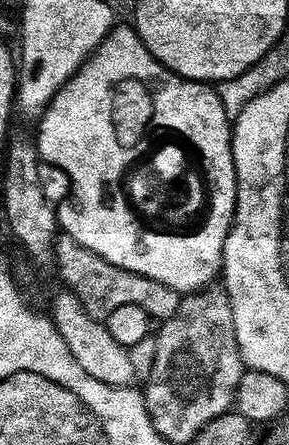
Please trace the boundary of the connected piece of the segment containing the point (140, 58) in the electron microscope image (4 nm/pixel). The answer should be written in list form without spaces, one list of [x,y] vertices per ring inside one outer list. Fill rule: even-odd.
[[[121,23],[111,28],[98,49],[78,67],[76,75],[64,82],[64,86],[50,100],[36,127],[39,157],[45,163],[47,160],[48,163],[55,164],[60,171],[66,172],[70,179],[70,200],[57,205],[58,227],[65,235],[80,242],[80,246],[92,250],[92,254],[100,254],[100,258],[112,262],[112,266],[144,274],[156,282],[164,282],[164,286],[172,286],[172,290],[179,294],[200,292],[219,279],[224,242],[234,221],[236,170],[230,145],[232,118],[224,110],[217,91],[209,83],[189,80],[168,70],[146,49],[133,28],[129,24]],[[160,126],[174,126],[182,130],[204,152],[206,170],[214,184],[216,196],[216,210],[212,210],[212,222],[186,222],[186,212],[200,210],[200,204],[192,204],[190,210],[184,208],[180,210],[182,214],[170,216],[170,224],[180,224],[178,230],[144,230],[124,206],[124,200],[118,192],[120,168],[124,168],[132,160],[132,156],[136,156],[144,148],[146,136]]]

